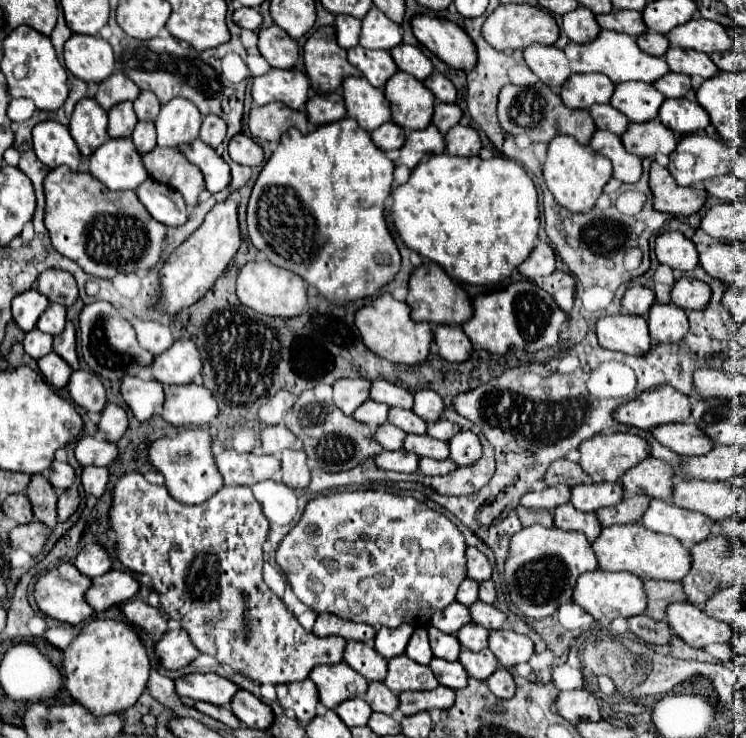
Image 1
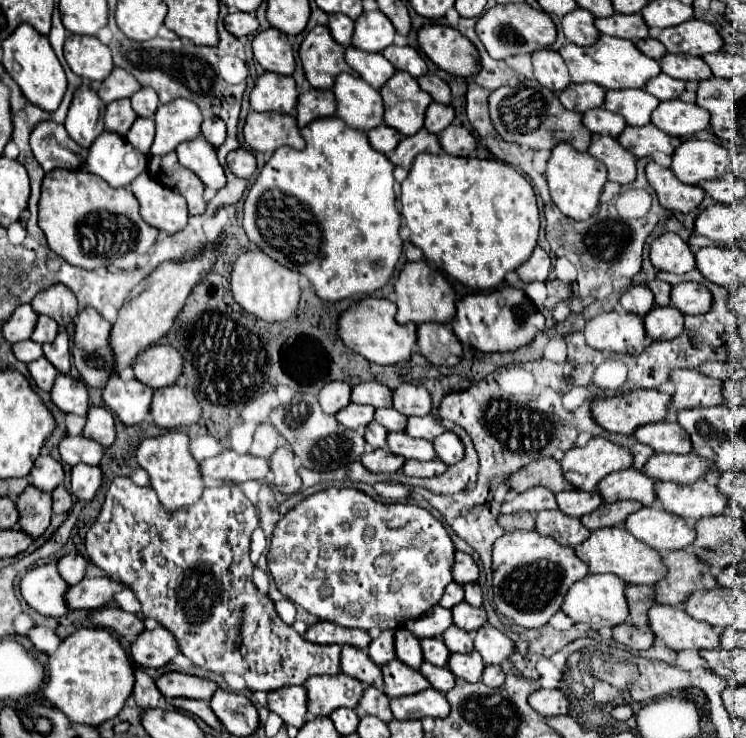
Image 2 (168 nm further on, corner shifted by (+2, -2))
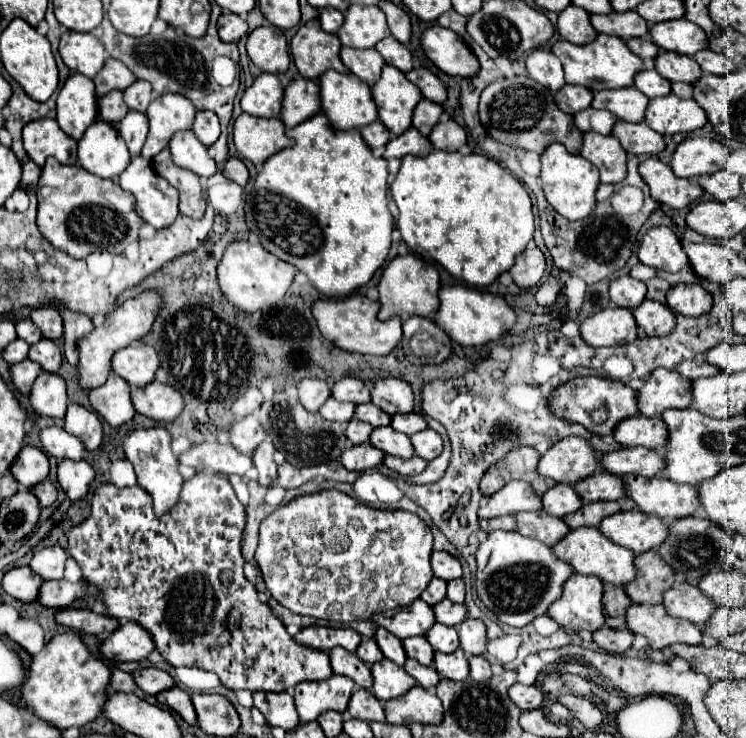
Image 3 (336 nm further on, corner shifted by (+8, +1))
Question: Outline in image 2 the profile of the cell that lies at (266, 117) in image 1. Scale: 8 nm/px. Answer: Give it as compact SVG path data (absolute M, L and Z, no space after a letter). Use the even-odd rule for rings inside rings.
M249 111L243 135L245 135L245 143L259 153L273 153L283 145L293 149L305 147L295 117L281 113Z

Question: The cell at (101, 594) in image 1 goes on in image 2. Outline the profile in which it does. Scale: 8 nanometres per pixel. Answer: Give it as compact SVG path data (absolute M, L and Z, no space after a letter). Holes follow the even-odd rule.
M85 577L77 585L69 587L65 593L65 603L69 609L83 609L93 611L103 607L111 601L111 595L121 591L123 585L119 585L111 577Z

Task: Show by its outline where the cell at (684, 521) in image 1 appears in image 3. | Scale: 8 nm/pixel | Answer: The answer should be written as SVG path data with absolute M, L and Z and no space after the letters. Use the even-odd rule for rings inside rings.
M637 508L603 518L599 530L615 544L629 548L635 554L659 548L661 540L669 536L669 524L665 520L659 520L657 516L645 516L645 512Z

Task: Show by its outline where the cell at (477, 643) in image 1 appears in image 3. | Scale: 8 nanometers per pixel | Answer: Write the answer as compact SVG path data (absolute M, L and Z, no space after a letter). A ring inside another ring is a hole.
M435 624L427 632L427 640L437 652L453 652L459 648L459 636L457 636L457 630L453 626Z

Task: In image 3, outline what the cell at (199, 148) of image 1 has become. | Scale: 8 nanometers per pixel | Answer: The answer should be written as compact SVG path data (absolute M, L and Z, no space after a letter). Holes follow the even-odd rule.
M191 130L177 132L171 138L169 148L173 162L185 170L195 172L199 178L209 178L217 172L215 160L207 154L207 146L203 146Z

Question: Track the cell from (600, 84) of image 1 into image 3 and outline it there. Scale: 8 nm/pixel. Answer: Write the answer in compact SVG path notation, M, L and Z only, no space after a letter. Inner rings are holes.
M565 84L555 94L557 106L567 114L577 114L577 112L589 108L591 100L593 100L593 92L589 88L585 88L585 86L569 86L569 84Z

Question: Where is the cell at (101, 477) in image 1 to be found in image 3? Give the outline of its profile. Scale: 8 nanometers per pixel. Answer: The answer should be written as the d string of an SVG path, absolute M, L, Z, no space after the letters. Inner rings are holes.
M61 460L57 466L57 482L69 496L69 500L81 500L89 492L89 484L93 482L95 472L87 460Z

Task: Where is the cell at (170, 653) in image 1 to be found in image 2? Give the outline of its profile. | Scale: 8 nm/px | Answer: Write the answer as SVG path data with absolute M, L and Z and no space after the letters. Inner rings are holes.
M165 627L145 629L131 645L131 659L139 667L163 667L167 665L179 649L175 649L175 637Z

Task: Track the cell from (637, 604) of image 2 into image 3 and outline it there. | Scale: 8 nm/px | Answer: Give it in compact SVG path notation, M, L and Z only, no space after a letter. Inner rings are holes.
M609 586L603 594L603 608L605 608L605 622L611 628L623 630L625 628L625 612L631 606L629 596L625 596L623 586Z

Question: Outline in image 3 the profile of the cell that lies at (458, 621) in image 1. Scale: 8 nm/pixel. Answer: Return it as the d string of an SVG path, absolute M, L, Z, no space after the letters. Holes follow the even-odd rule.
M415 600L409 608L399 608L393 612L373 616L373 622L379 626L383 624L383 628L405 640L409 636L425 636L411 632L429 632L429 628L435 624L435 618L433 608L429 604L425 604L423 600Z

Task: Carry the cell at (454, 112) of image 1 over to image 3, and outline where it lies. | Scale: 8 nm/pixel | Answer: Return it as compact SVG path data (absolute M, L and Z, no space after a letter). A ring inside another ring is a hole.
M421 100L413 112L413 126L423 134L429 136L429 132L433 130L433 126L439 122L443 114L443 108L439 104L433 104L431 100Z

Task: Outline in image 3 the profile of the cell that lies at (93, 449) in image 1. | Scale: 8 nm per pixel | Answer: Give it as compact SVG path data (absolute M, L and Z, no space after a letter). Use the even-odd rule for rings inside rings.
M51 426L51 428L43 428L41 430L41 444L43 450L49 456L55 456L57 460L83 460L87 454L87 448L81 444L81 440L77 440L75 436L71 436L69 432L65 432L59 426Z

